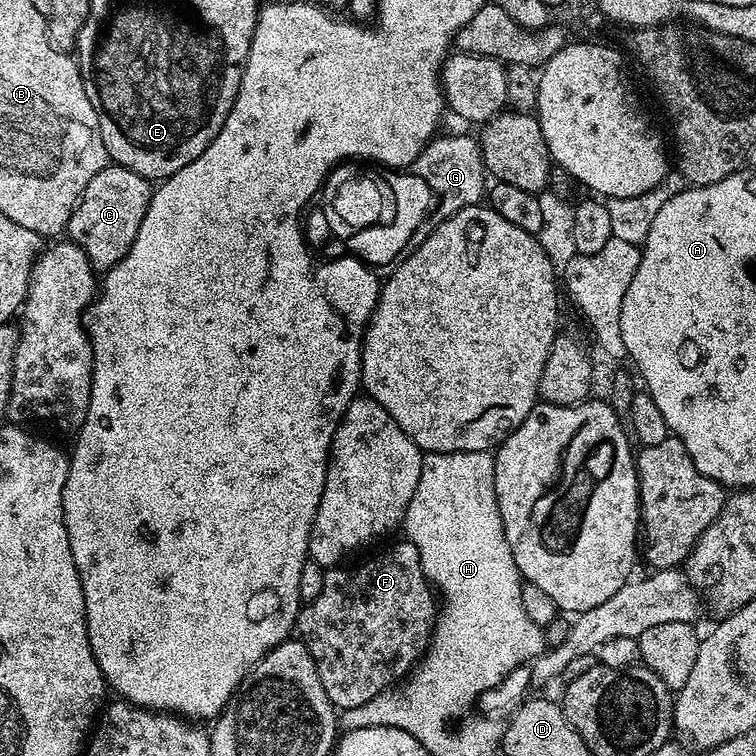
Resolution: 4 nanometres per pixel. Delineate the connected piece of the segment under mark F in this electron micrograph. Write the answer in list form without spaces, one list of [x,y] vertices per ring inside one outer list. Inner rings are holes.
[[[407,538],[401,539],[401,544],[392,544],[385,552],[380,552],[377,556],[372,556],[369,560],[364,560],[361,564],[356,564],[353,568],[344,568],[345,566],[332,566],[324,573],[322,582],[322,594],[314,598],[301,607],[300,613],[296,615],[295,631],[298,633],[298,639],[304,643],[306,650],[314,658],[314,666],[318,670],[318,678],[322,678],[322,690],[330,698],[333,708],[343,710],[362,706],[364,702],[370,702],[378,694],[382,694],[387,688],[399,685],[420,662],[428,648],[428,640],[432,636],[432,630],[436,627],[438,619],[438,596],[431,584],[428,582],[428,575],[422,570],[422,558],[418,558],[418,546],[411,544]]]

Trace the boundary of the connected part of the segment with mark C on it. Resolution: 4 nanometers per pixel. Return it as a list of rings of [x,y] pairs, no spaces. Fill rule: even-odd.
[[[109,163],[107,168],[98,170],[98,174],[90,178],[90,186],[86,186],[82,198],[76,203],[68,220],[67,239],[88,255],[93,268],[112,268],[130,250],[138,226],[142,226],[142,218],[150,206],[153,191],[153,181],[142,174],[134,174],[134,170],[126,170],[121,164]]]

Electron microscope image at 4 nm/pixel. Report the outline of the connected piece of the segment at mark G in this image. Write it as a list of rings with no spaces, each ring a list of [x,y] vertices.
[[[437,135],[421,150],[418,158],[410,165],[411,171],[426,182],[436,201],[430,216],[433,221],[448,220],[458,210],[479,204],[486,196],[486,169],[480,141],[473,136]]]

